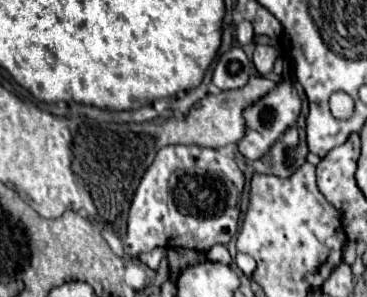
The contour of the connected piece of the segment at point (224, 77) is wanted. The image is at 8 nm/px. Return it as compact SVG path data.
M231 47L227 53L223 53L215 65L213 71L213 85L217 85L221 91L227 89L239 89L247 83L249 75L253 73L251 59L243 53L241 47Z

